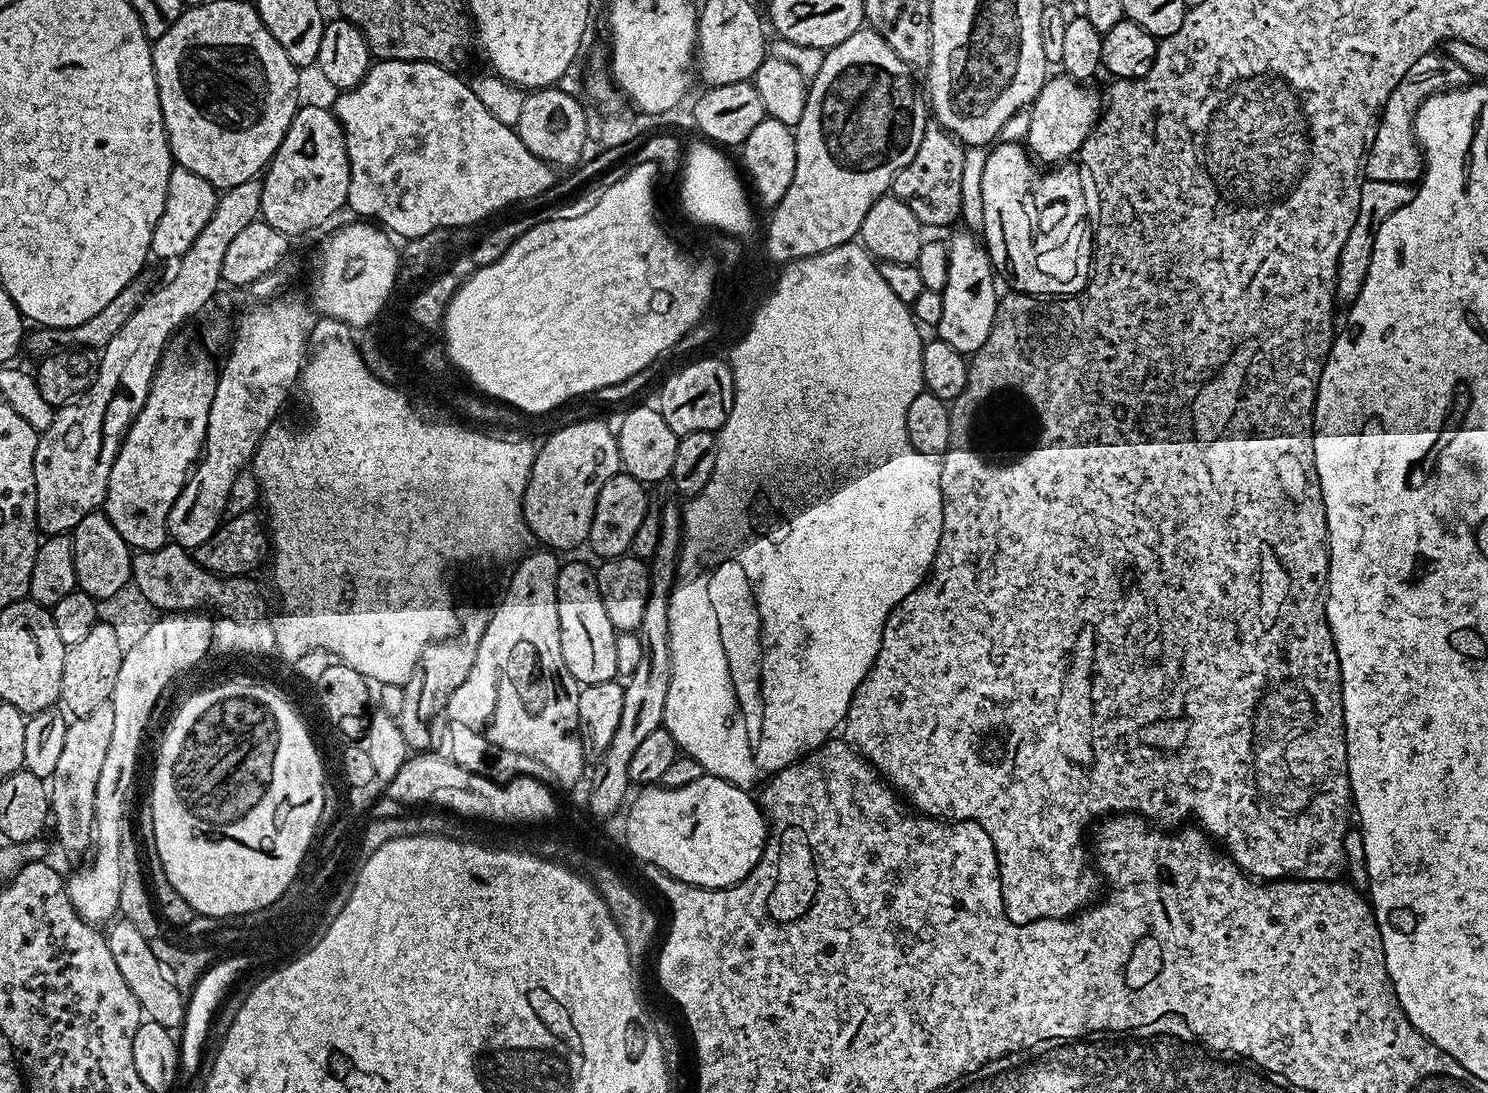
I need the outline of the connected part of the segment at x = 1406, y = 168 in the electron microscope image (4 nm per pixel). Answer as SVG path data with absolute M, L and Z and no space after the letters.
M1430 51L1406 74L1402 74L1402 82L1390 90L1390 98L1386 98L1386 106L1380 112L1380 121L1374 134L1374 142L1368 148L1364 157L1363 175L1369 180L1378 182L1398 182L1399 184L1415 185L1424 175L1424 154L1420 151L1420 144L1416 141L1416 115L1426 102L1426 98L1435 92L1445 92L1449 88L1462 88L1469 83L1468 72L1452 56L1436 56Z

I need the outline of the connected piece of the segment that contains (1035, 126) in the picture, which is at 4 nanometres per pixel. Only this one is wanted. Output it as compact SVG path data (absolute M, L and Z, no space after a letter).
M1052 74L1032 101L1026 147L1041 165L1056 166L1071 161L1084 145L1084 139L1092 133L1102 115L1102 96L1087 87L1090 87L1087 83L1077 82L1071 76Z

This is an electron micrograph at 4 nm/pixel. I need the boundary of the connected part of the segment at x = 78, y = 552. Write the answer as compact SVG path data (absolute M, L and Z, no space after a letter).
M103 511L86 514L86 518L78 522L78 526L72 529L70 535L74 546L74 570L79 591L93 596L97 602L103 602L118 594L122 586L130 583L133 549L128 547L122 534L114 530L110 518L105 516Z

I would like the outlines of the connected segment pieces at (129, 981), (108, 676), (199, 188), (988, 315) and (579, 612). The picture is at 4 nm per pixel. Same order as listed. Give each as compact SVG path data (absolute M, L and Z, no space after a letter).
M120 918L112 926L113 928L107 929L106 932L110 952L114 954L114 962L117 963L122 978L126 978L126 984L130 986L130 990L134 990L134 996L138 998L145 1017L158 1022L158 1026L179 1029L186 1019L186 1011L184 1012L186 996L178 990L172 972L166 970L162 962L158 962L154 950L150 950L150 940L146 939L131 922Z
M106 622L94 625L90 634L82 638L82 642L67 645L62 666L59 703L69 717L85 716L98 710L98 706L111 701L114 682L118 682L118 670L122 670L125 651L126 649L118 642L118 634Z
M173 166L170 170L170 182L166 182L166 206L162 206L162 218L158 218L158 226L154 226L151 255L155 259L157 256L160 260L179 261L186 250L194 246L206 222L210 222L217 199L218 189L206 182L206 178L194 174L194 170Z
M961 231L954 233L952 240L947 241L948 277L943 290L942 322L938 336L954 350L971 354L980 349L986 338L990 338L990 330L996 317L997 277L994 275L992 259L988 257L987 248L972 232Z
M580 560L561 563L560 573L556 579L556 601L558 602L558 626L560 627L560 641L562 642L562 658L566 662L566 670L570 670L577 684L597 684L607 680L617 679L616 663L618 658L614 654L616 649L616 628L606 615L606 606L602 606L602 594L598 590L596 568L583 564Z

